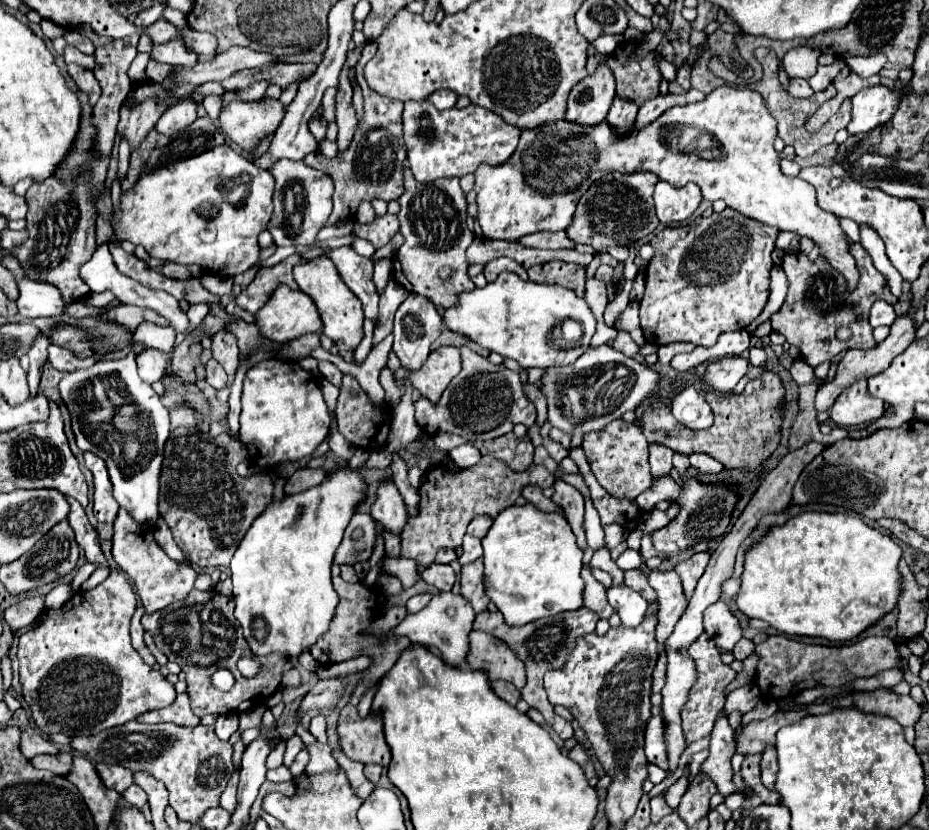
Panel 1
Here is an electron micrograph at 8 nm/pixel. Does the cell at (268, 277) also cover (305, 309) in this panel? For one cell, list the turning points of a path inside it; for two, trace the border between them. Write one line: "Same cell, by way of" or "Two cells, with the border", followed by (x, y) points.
Two cells, with the border (254, 314), (257, 314), (258, 310), (263, 308), (263, 305), (266, 305), (278, 284), (285, 284), (288, 285), (288, 288), (299, 290)

